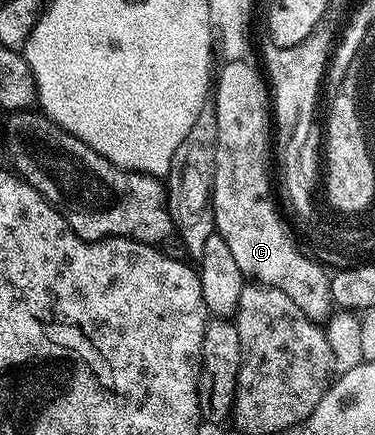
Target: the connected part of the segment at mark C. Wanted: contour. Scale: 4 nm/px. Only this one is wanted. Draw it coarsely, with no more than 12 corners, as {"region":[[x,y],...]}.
{"region":[[267,80],[212,83],[214,230],[243,277],[322,325],[330,275],[270,196]]}

